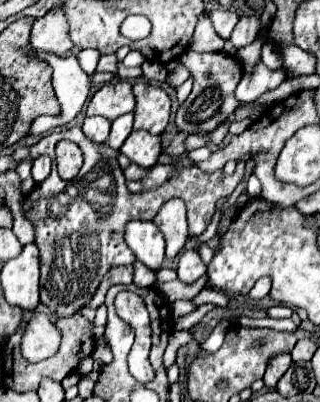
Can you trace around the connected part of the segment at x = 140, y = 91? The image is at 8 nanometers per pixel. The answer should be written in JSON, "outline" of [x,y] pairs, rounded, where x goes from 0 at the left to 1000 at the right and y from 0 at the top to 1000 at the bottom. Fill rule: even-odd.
{"outline":[[[422,206],[416,236],[428,246],[422,261],[422,321],[453,321],[472,336],[503,336],[528,301],[528,271],[534,246],[528,236],[497,216],[472,206]]]}

